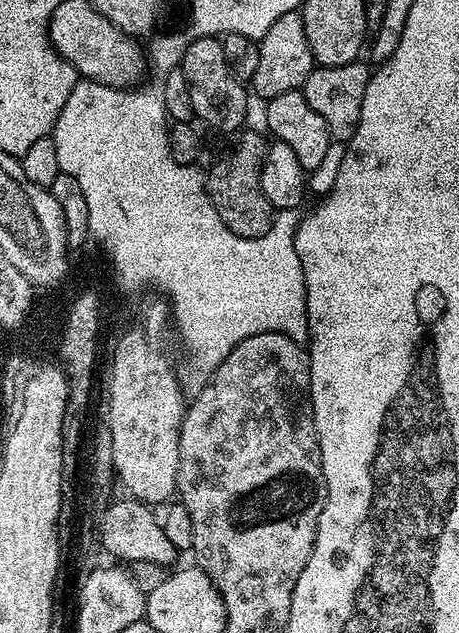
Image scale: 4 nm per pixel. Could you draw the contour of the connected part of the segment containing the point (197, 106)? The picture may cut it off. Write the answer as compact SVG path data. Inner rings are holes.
M196 37L188 40L181 68L189 87L191 106L200 122L203 120L209 128L216 129L219 133L234 134L244 128L249 89L233 75L233 71L229 71L229 63L225 63L225 51L219 37Z

